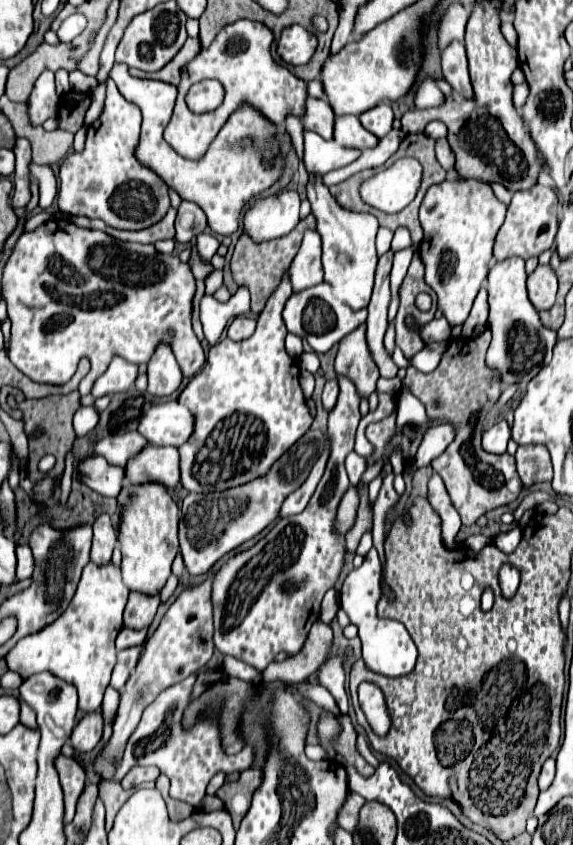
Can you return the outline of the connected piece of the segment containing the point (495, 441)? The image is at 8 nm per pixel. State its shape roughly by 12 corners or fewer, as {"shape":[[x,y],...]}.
{"shape":[[507,420],[483,434],[483,448],[503,454],[511,438]]}

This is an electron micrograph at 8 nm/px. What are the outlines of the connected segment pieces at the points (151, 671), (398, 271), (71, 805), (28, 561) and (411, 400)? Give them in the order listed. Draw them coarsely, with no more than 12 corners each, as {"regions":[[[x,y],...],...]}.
{"regions":[[[211,580],[169,606],[95,760],[111,778],[145,706],[211,654]],[[413,248],[395,252],[391,270],[389,322],[399,308],[399,282],[405,278]],[[55,758],[65,794],[63,822],[75,814],[85,772],[73,758]],[[17,544],[17,580],[31,578],[29,546]],[[407,390],[399,396],[397,426],[423,424],[425,406]]]}

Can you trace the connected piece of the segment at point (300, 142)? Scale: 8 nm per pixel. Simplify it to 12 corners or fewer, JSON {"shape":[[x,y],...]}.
{"shape":[[288,115],[285,128],[297,156],[303,159],[303,125],[299,118]]}

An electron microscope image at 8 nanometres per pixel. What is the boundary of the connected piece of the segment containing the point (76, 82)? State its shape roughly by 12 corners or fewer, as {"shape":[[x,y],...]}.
{"shape":[[69,72],[71,90],[91,92],[98,86],[95,76]]}

